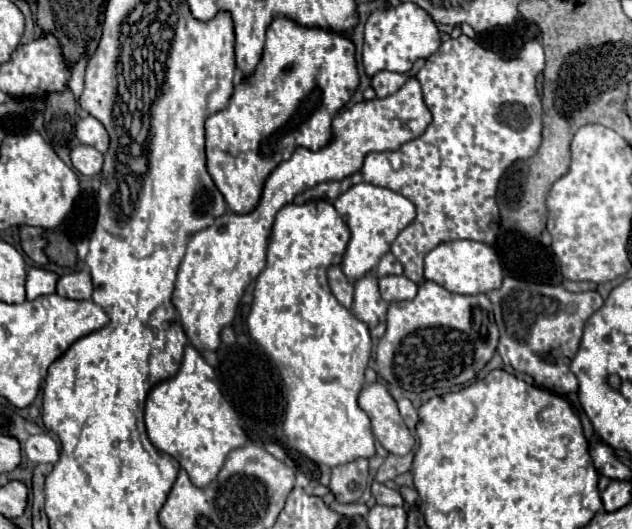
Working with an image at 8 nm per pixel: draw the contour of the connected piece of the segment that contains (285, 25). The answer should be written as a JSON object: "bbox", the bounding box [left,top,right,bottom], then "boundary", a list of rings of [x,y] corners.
{"bbox":[206,17,358,215],"boundary":[[[274,17],[266,31],[266,45],[254,73],[234,85],[226,109],[206,119],[206,167],[214,185],[224,195],[228,209],[236,215],[252,213],[260,203],[264,183],[276,165],[290,159],[298,147],[310,151],[326,147],[334,137],[332,119],[350,101],[358,85],[356,45],[350,37],[324,27],[302,27],[288,17]]]}

